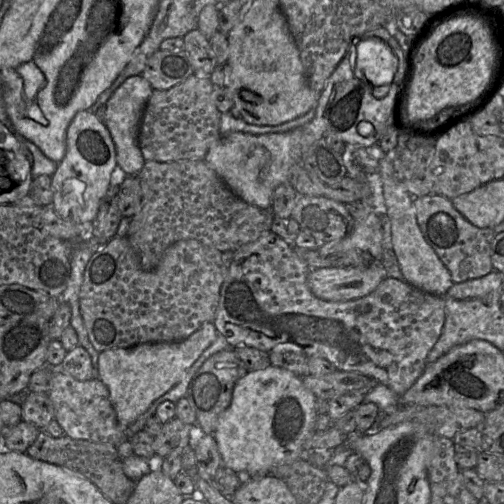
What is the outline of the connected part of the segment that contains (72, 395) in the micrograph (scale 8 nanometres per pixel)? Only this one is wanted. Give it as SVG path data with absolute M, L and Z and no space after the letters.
M54 368L48 396L53 404L54 419L62 427L65 435L73 439L109 443L115 447L127 439L126 428L119 424L109 391L99 378L80 381L61 372L59 368Z

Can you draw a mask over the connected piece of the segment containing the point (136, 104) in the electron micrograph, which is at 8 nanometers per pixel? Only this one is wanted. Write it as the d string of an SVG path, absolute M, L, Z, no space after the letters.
M142 75L130 76L116 89L105 105L105 126L115 145L118 169L126 175L137 175L146 162L139 146L139 129L143 111L153 90Z

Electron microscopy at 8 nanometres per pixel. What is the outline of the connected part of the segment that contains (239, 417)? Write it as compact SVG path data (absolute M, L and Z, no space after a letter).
M269 365L261 370L248 371L233 389L230 405L218 417L213 437L222 458L222 466L239 475L241 483L252 477L269 475L272 467L301 459L304 443L316 432L315 395L293 372Z

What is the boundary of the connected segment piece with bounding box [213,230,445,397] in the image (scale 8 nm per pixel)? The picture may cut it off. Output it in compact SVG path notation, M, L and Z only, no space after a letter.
M271 230L264 232L257 240L247 243L234 251L227 261L227 273L220 290L220 300L213 323L222 336L232 347L247 346L269 353L279 344L293 344L302 349L307 357L320 357L332 363L337 370L345 372L358 372L363 374L375 383L381 383L389 387L401 397L423 374L426 368L426 358L434 344L439 339L445 323L445 303L443 297L423 292L405 280L387 277L370 294L355 300L330 302L317 298L308 286L308 274L310 268L299 257L290 240L280 238Z

